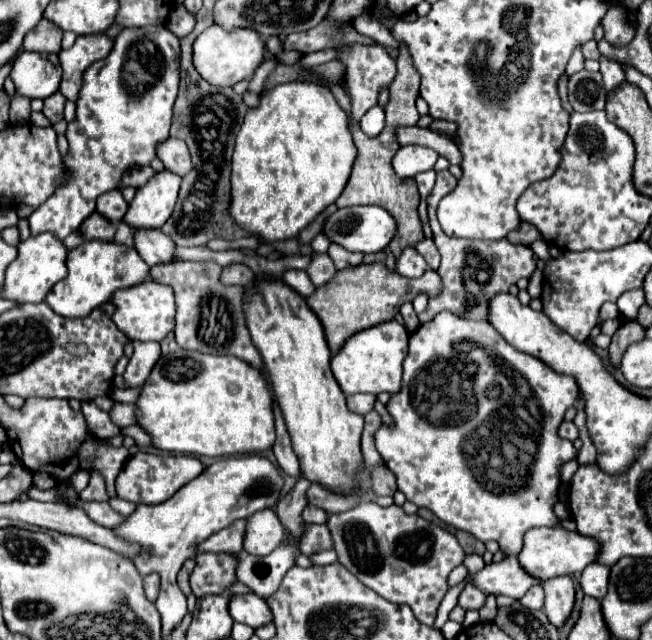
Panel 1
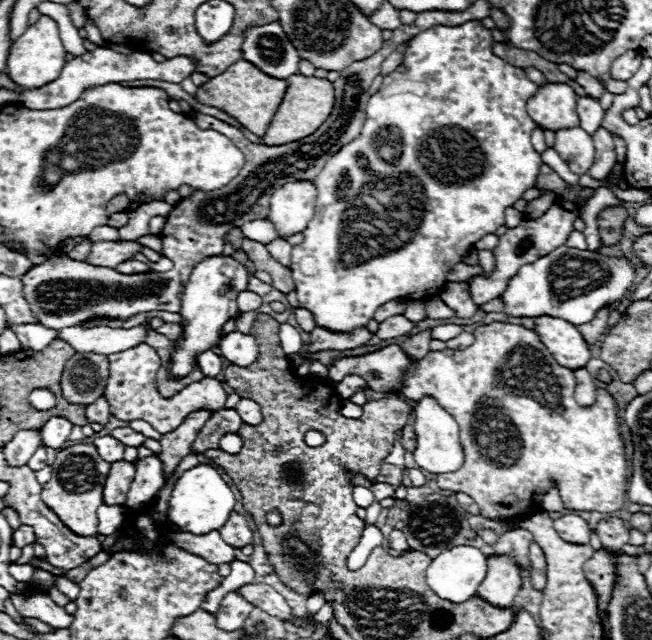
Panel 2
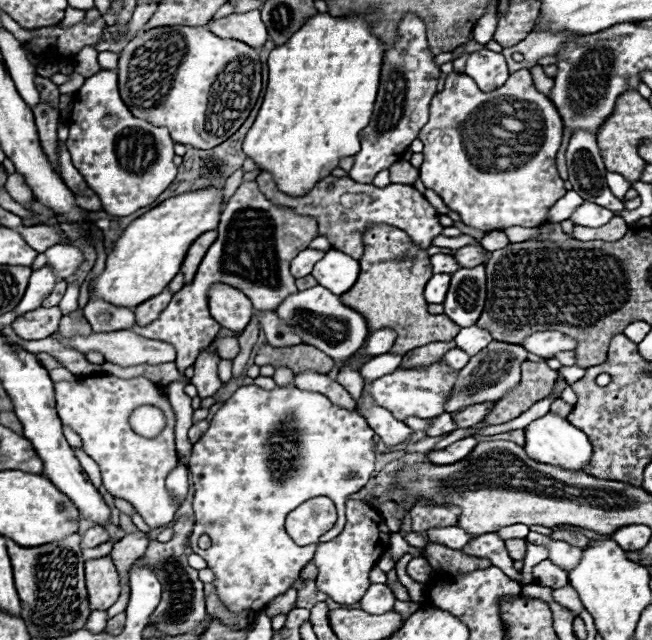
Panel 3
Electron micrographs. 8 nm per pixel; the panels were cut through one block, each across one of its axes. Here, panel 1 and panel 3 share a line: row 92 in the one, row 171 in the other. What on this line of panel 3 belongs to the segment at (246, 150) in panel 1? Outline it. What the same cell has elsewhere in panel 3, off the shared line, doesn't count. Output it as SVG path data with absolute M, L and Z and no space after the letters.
M330 14L312 16L284 46L270 52L267 65L270 78L262 108L256 122L248 130L242 150L256 162L262 172L270 172L276 186L288 196L304 196L312 190L316 180L330 176L340 160L354 156L360 150L360 132L368 126L380 82L384 44L370 34L364 16L334 18Z

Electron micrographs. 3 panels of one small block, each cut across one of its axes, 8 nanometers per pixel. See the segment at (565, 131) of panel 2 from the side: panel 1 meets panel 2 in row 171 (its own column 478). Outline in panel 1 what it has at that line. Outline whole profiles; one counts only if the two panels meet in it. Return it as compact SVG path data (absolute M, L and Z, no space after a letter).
M504 558L502 562L490 562L480 572L468 576L468 584L480 588L486 594L504 594L520 600L530 586L540 584L540 580L528 576L516 558Z

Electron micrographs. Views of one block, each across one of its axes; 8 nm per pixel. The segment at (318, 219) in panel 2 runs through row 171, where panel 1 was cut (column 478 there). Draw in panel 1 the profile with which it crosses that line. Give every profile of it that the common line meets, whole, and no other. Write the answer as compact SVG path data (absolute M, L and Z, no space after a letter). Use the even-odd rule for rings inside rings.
M440 312L434 320L418 326L416 332L410 334L410 352L404 360L404 378L402 378L402 390L400 394L392 394L388 402L388 412L394 416L394 428L382 426L376 432L376 448L382 454L386 466L394 472L398 480L398 488L406 494L406 500L414 502L420 508L432 510L442 522L466 530L474 534L478 540L496 540L502 550L506 550L510 556L516 556L522 548L522 536L528 528L534 526L558 526L558 516L554 514L554 504L558 502L558 488L560 488L560 468L562 464L574 460L578 456L578 450L570 440L564 440L558 436L558 426L564 420L564 412L574 406L578 400L578 386L572 376L560 376L552 372L552 368L544 366L538 358L528 356L524 352L518 352L510 348L502 340L500 334L496 334L494 328L490 328L490 322L474 322L474 320L460 320L458 316L452 316L450 312ZM502 444L508 444L508 458L502 454Z

